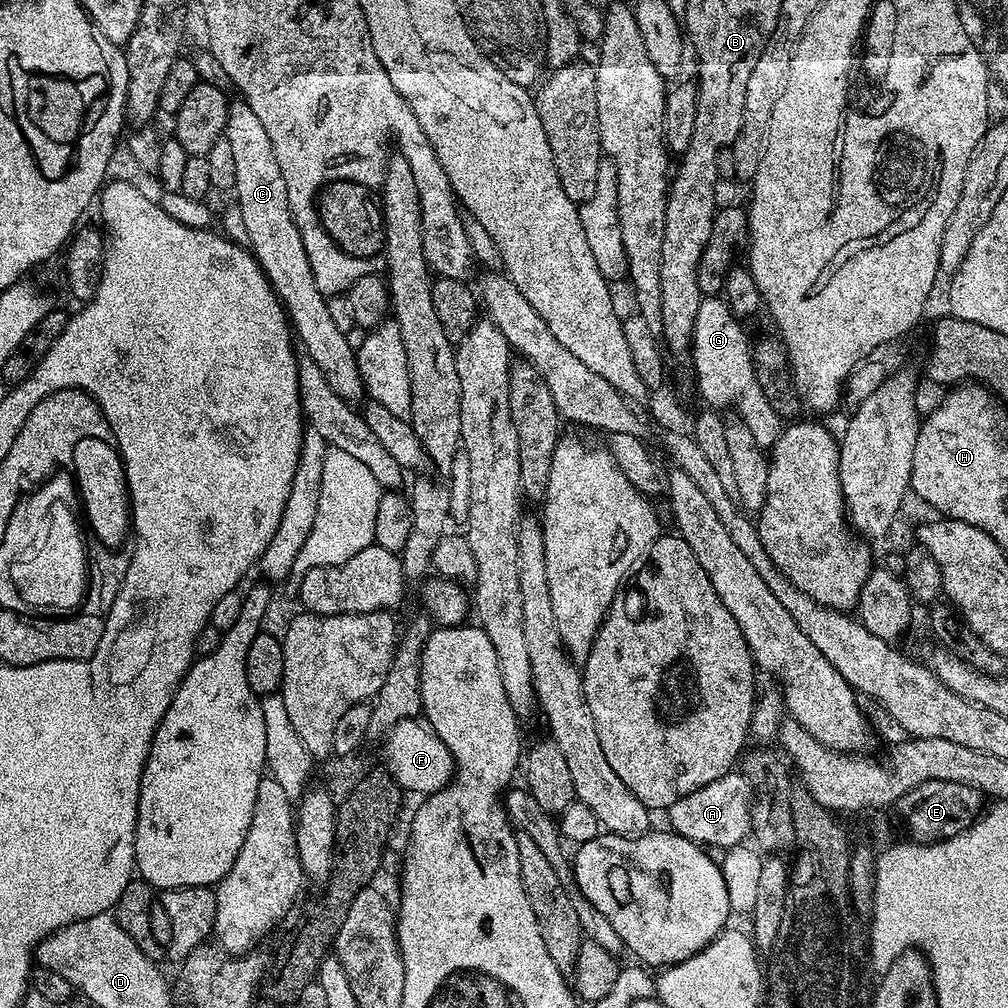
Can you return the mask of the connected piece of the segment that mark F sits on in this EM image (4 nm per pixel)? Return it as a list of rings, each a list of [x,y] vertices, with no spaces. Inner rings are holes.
[[[417,719],[400,720],[396,723],[388,735],[383,739],[382,758],[385,771],[395,778],[399,787],[408,792],[418,793],[418,796],[429,796],[435,792],[440,792],[454,778],[455,764],[449,748],[440,738],[438,738],[431,729],[428,729],[421,721]]]

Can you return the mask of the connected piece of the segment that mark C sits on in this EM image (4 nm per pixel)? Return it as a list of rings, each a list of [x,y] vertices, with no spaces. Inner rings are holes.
[[[242,98],[229,101],[223,137],[233,152],[235,186],[232,190],[252,255],[288,313],[290,326],[297,341],[302,342],[305,355],[326,374],[326,382],[330,382],[330,390],[334,390],[338,398],[356,402],[359,396],[365,395],[356,352],[348,344],[346,333],[336,327],[330,316],[327,297],[313,278],[300,232],[289,208],[289,193],[275,157],[273,142],[254,110]]]

